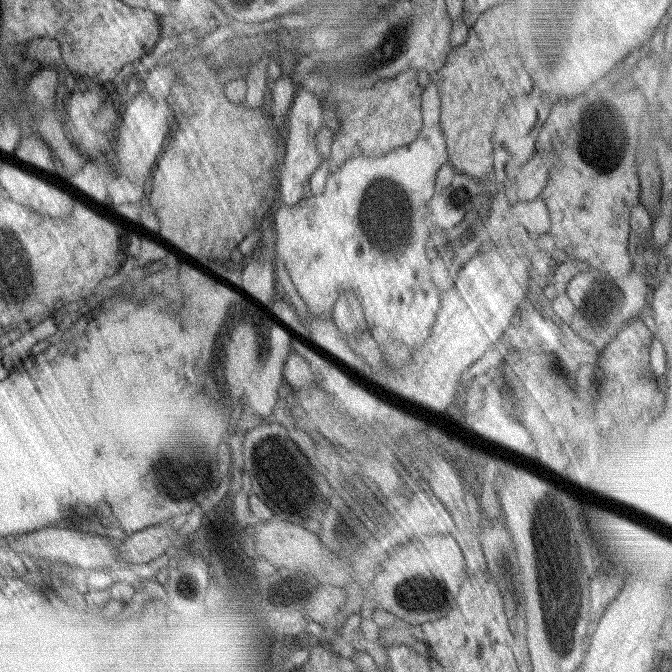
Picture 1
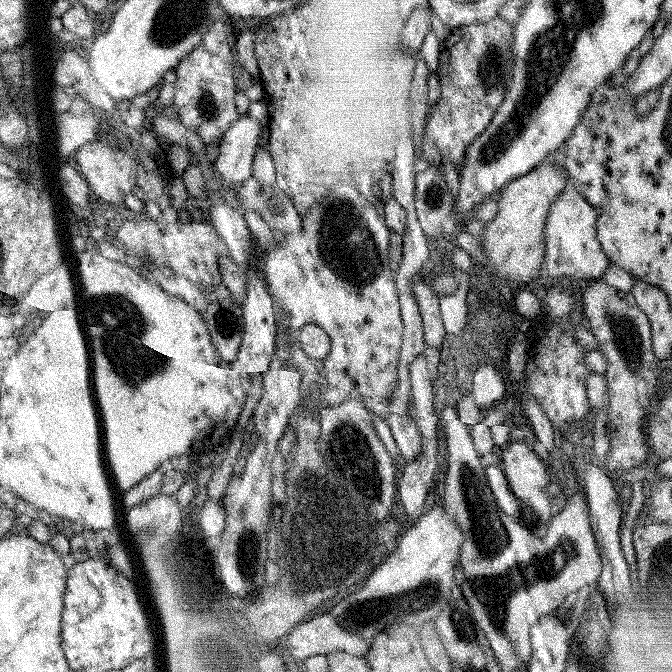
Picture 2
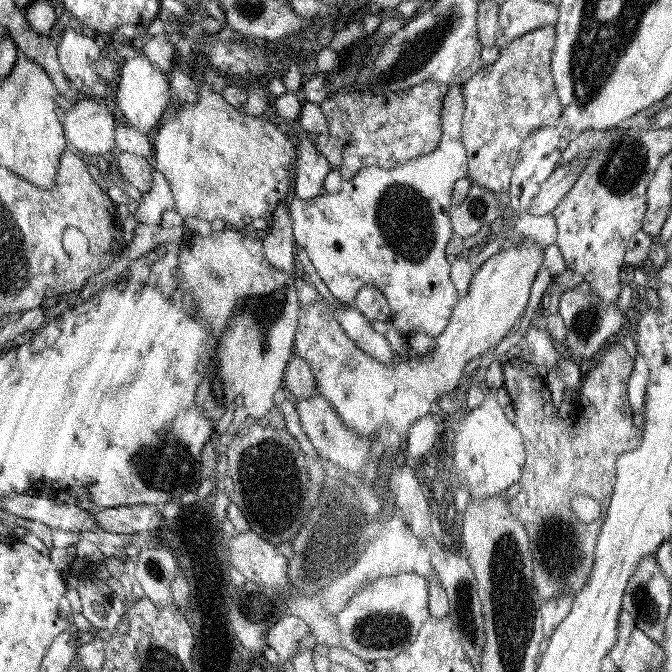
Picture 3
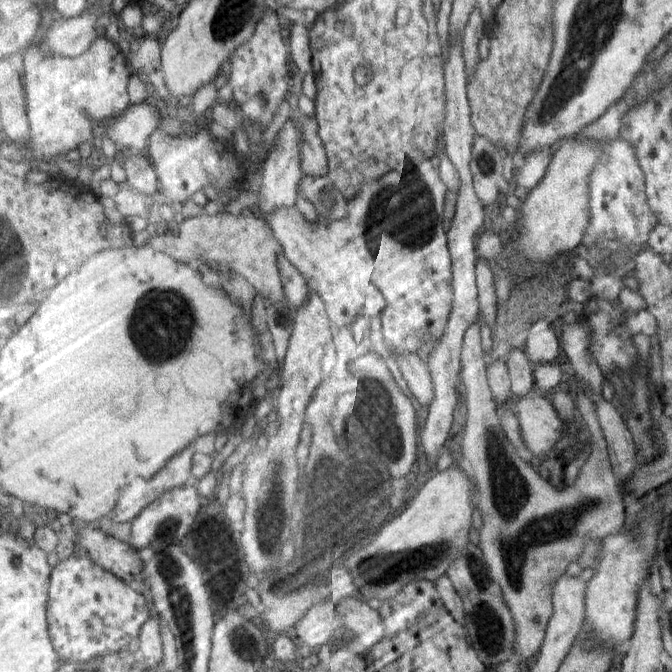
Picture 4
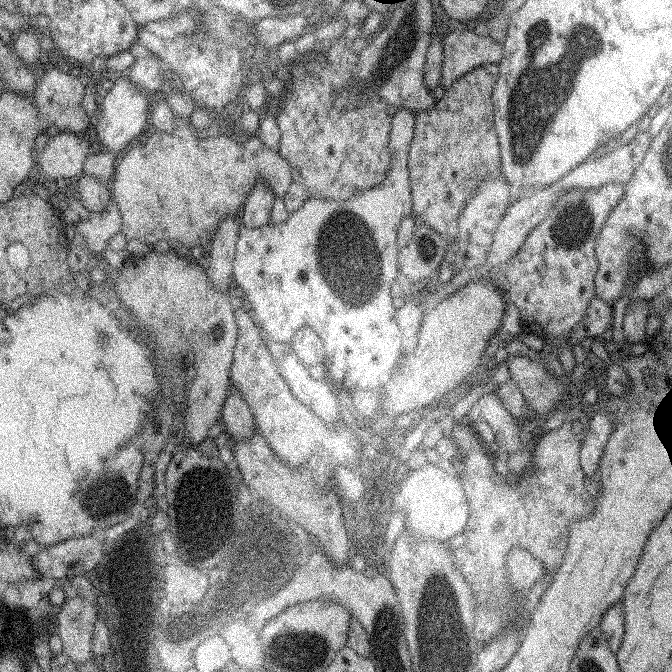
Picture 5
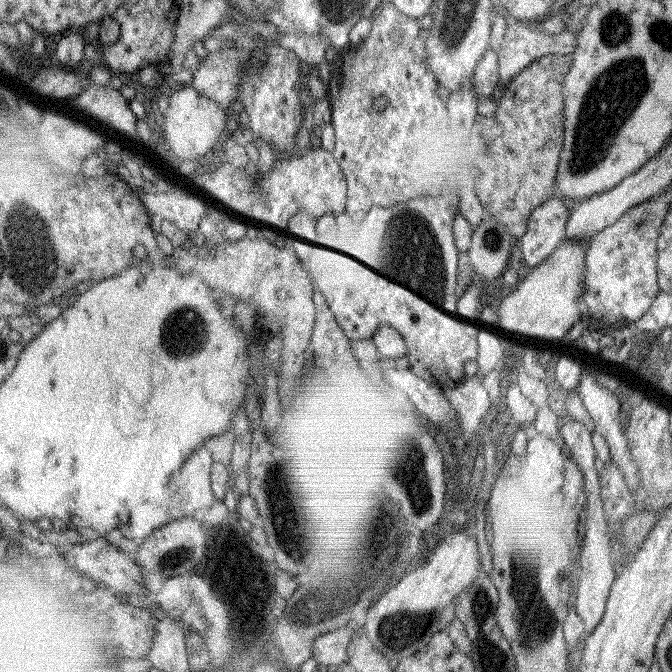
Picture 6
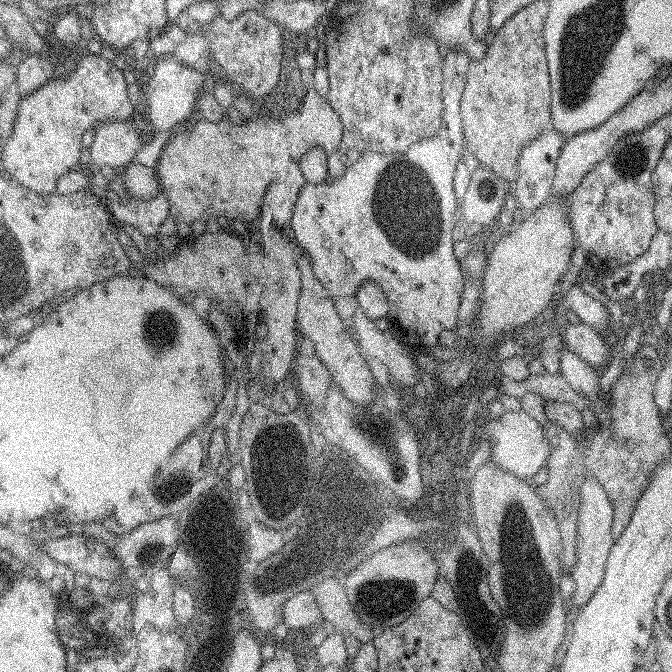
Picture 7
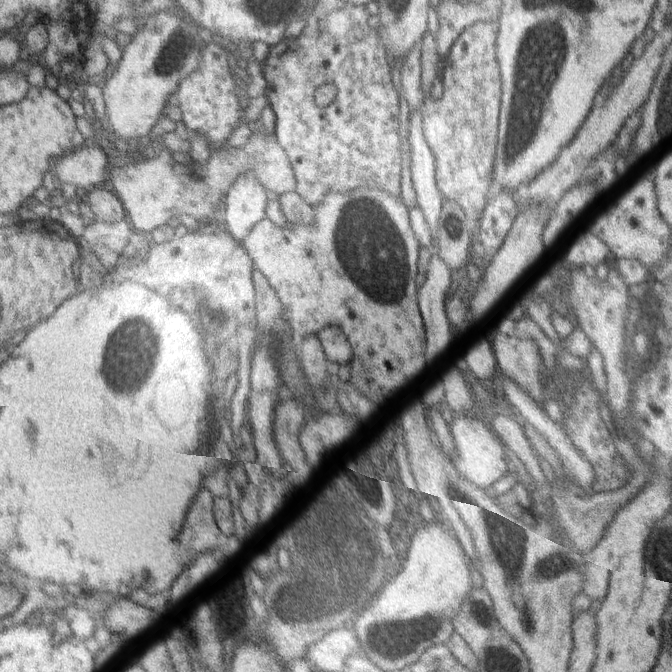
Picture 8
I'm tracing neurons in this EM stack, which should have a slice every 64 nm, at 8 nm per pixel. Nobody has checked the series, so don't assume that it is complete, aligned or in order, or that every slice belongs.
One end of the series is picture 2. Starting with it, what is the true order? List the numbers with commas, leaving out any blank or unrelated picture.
2, 4, 8, 6, 7, 5, 3, 1

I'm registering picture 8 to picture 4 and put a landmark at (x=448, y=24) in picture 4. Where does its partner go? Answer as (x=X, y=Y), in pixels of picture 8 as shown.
(x=403, y=70)

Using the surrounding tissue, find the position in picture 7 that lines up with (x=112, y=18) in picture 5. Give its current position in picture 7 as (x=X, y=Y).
(x=149, y=6)

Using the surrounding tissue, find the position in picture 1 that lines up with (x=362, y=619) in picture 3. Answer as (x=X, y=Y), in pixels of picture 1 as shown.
(x=402, y=582)

